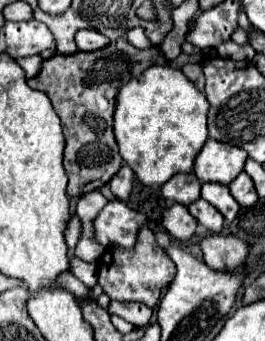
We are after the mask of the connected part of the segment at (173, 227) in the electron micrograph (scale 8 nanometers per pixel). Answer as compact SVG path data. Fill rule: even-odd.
M175 203L173 207L163 211L163 227L171 237L179 241L189 241L195 235L197 219L189 215L189 209L185 205Z

